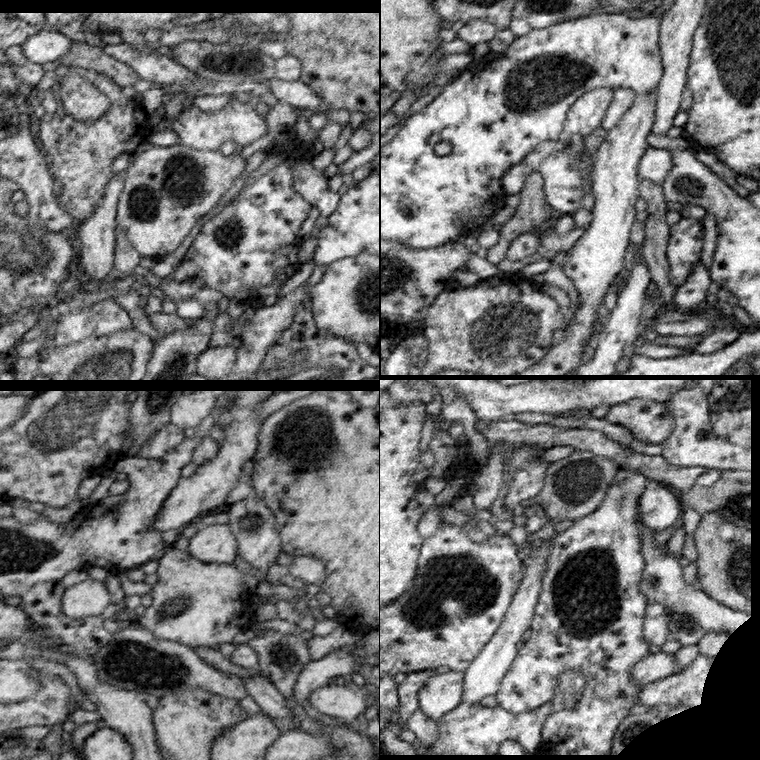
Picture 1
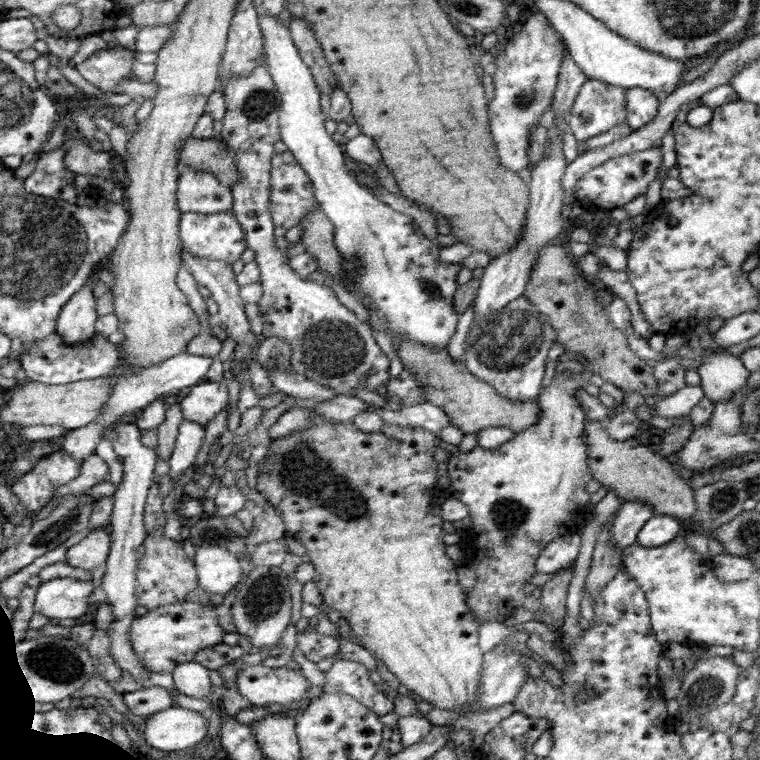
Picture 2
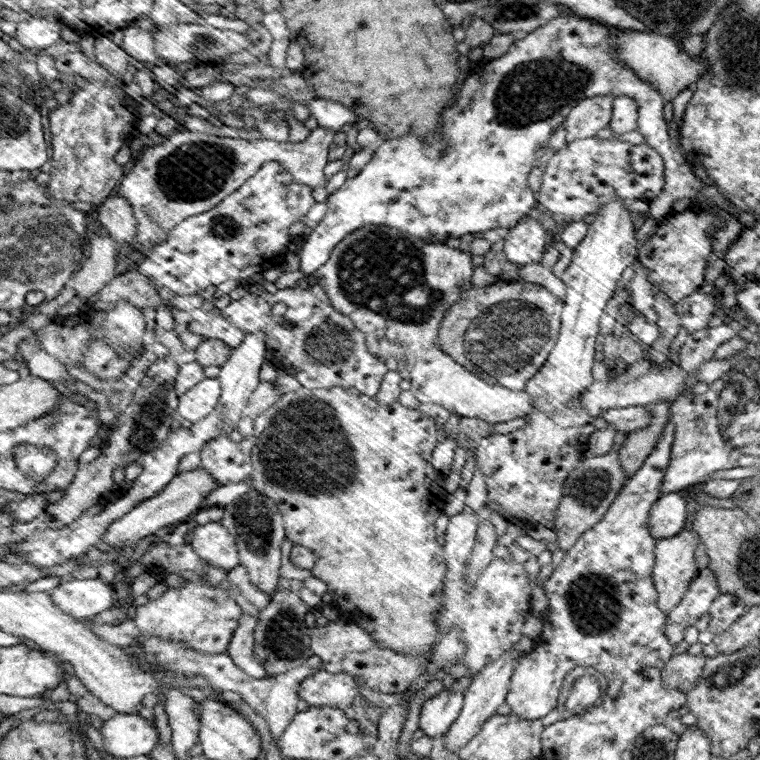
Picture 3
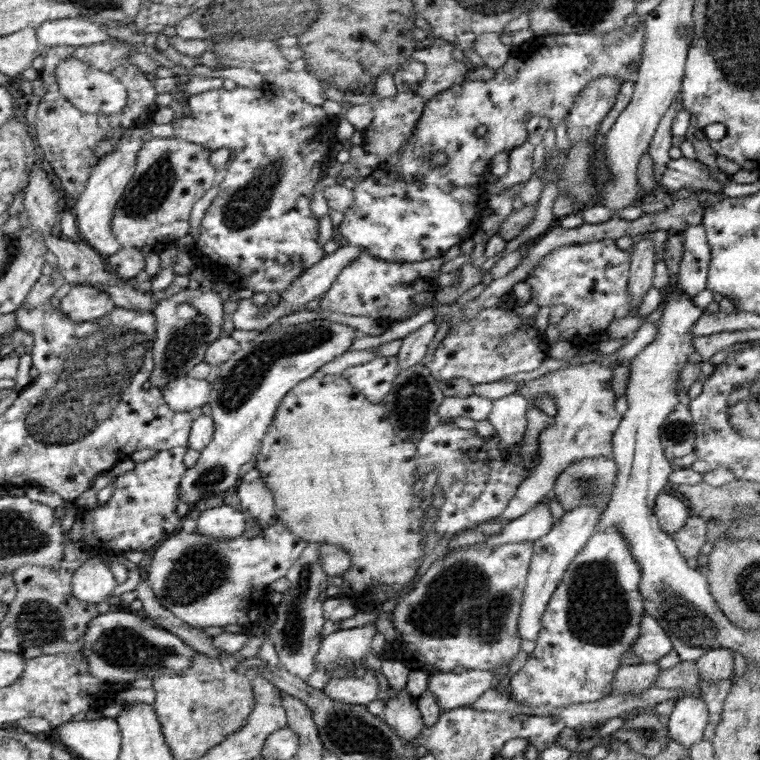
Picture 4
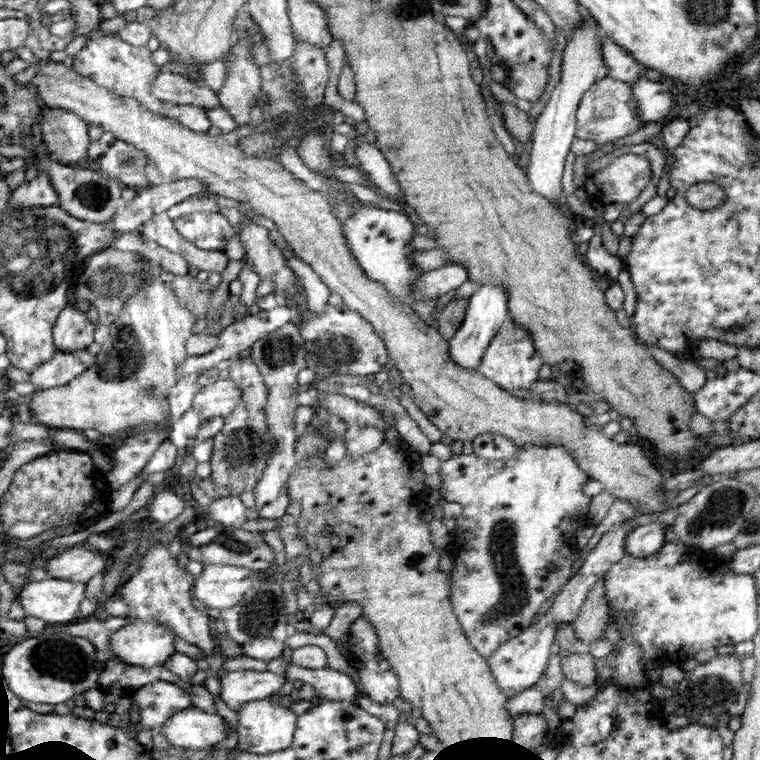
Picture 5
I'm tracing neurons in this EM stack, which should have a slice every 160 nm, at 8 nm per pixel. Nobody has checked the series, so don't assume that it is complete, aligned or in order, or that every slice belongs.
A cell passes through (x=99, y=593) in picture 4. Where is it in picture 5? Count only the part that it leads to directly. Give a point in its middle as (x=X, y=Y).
(x=57, y=602)

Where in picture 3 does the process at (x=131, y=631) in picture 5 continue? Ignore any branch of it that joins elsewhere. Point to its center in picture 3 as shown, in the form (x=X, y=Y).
(x=204, y=618)

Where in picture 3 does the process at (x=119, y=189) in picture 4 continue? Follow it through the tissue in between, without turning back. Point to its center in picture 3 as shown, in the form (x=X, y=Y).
(x=100, y=267)

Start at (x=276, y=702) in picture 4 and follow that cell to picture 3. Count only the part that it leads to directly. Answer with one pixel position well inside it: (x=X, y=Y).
(x=225, y=735)

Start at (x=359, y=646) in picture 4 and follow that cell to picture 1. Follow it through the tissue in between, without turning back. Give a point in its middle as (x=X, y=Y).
(x=339, y=663)

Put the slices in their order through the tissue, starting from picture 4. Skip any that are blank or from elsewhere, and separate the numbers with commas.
4, 1, 3, 2, 5

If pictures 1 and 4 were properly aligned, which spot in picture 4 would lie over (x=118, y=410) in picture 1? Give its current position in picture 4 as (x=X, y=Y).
(x=120, y=399)

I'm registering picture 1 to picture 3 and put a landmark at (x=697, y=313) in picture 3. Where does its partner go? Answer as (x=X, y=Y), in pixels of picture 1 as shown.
(x=698, y=308)

